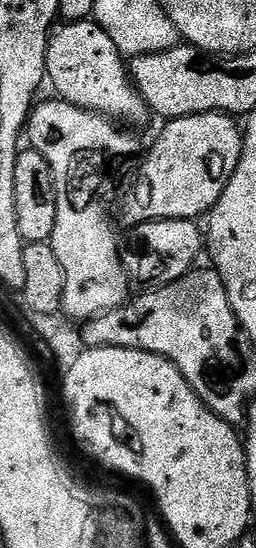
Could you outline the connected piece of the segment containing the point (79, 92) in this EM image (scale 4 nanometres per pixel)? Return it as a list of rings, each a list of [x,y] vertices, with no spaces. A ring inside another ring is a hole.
[[[94,20],[69,22],[52,33],[47,49],[47,77],[59,93],[56,95],[77,108],[102,114],[104,118],[131,128],[136,128],[149,118],[145,100],[131,84],[124,55]]]

